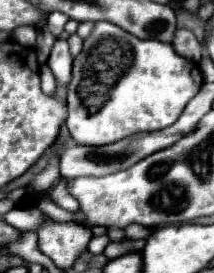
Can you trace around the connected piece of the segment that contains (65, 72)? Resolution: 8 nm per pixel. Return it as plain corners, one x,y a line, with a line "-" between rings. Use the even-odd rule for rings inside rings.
65,40
55,42
51,56
47,60
47,66
51,68
57,84
67,86
67,82
71,80
71,54
69,54
69,46

